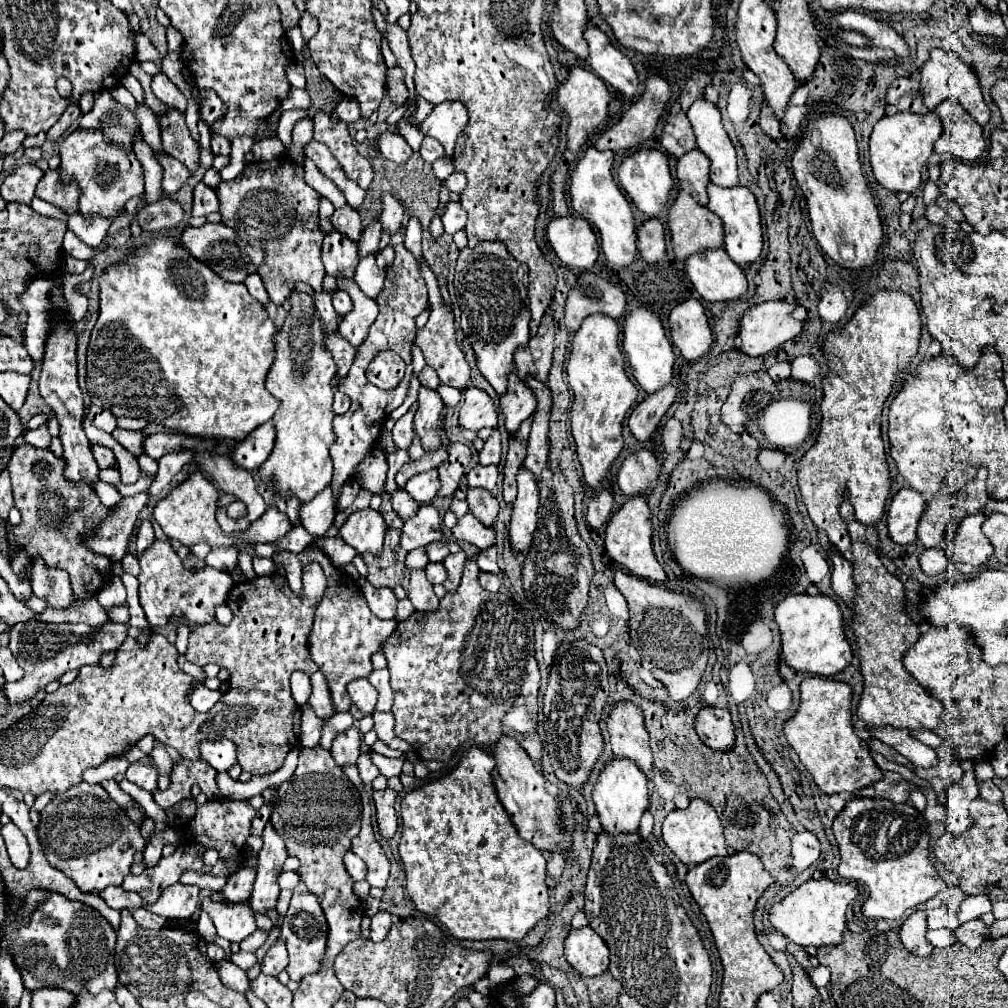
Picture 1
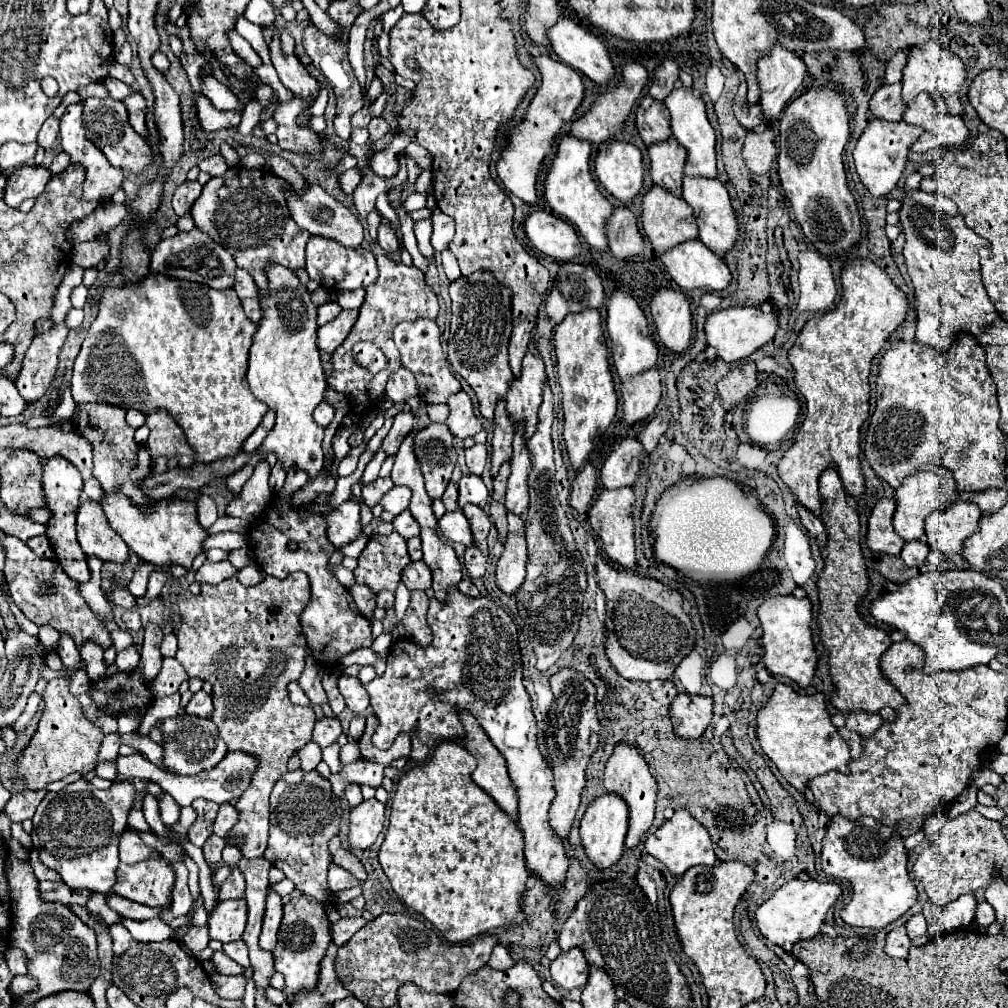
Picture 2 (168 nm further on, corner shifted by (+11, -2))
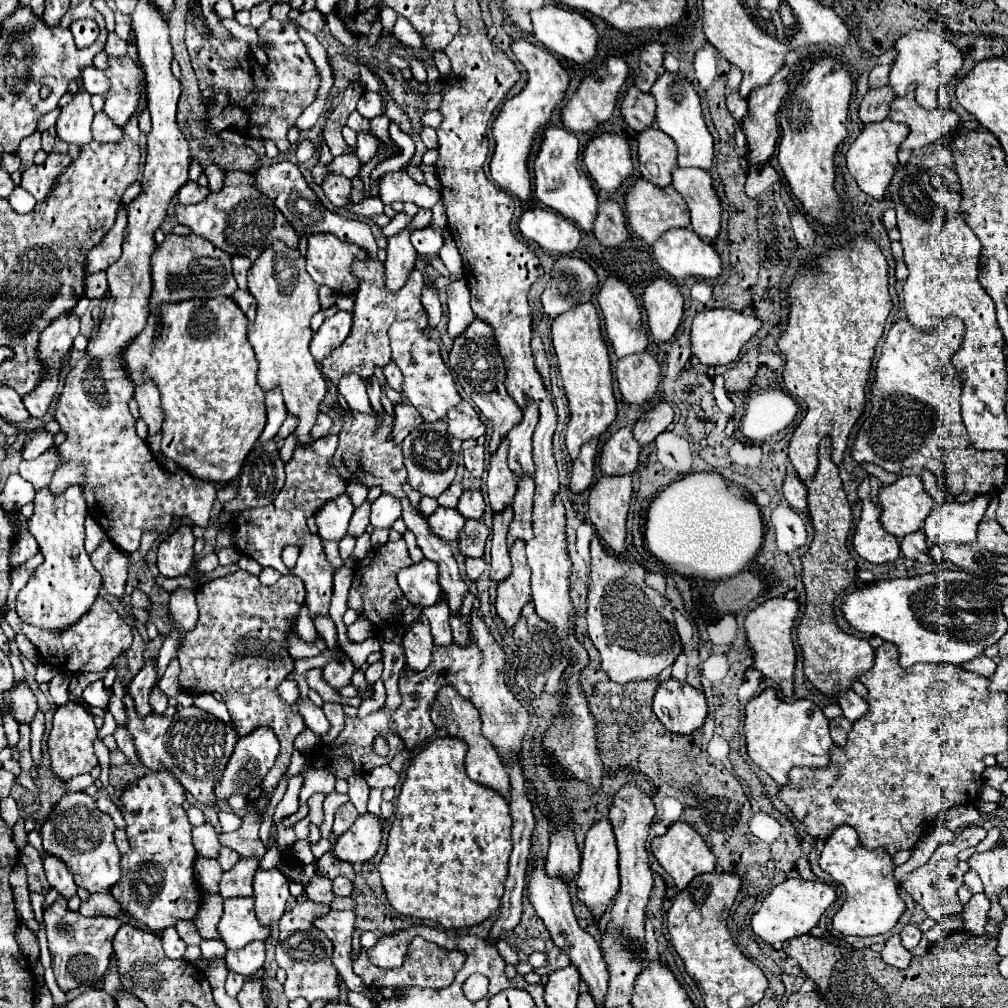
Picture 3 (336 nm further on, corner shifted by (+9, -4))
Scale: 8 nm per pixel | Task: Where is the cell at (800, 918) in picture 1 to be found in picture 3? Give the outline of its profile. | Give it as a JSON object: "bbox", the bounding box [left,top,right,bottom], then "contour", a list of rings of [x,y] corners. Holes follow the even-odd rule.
{"bbox":[751,878,835,946],"contour":[[[787,878],[785,882],[777,884],[771,894],[763,900],[761,908],[751,916],[751,928],[755,936],[759,936],[763,942],[775,946],[783,944],[789,938],[807,934],[821,918],[827,906],[831,906],[835,900],[835,890],[821,882],[809,882],[801,878]]]}

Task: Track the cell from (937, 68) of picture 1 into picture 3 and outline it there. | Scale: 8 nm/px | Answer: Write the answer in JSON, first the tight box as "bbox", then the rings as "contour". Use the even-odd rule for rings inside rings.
{"bbox":[889,30,963,110],"contour":[[[911,30],[905,36],[901,36],[895,42],[895,50],[897,50],[897,58],[889,72],[889,86],[893,88],[895,96],[907,94],[907,86],[915,84],[917,102],[927,110],[937,108],[939,88],[943,88],[947,80],[951,80],[963,64],[961,52],[951,42],[937,36],[935,32],[923,32],[923,30]]]}

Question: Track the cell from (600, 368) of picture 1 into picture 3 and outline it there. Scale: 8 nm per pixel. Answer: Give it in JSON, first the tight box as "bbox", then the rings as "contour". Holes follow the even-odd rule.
{"bbox":[551,302,617,460],"contour":[[[591,302],[579,304],[563,312],[561,316],[557,316],[551,324],[551,340],[559,360],[563,388],[571,408],[571,420],[567,424],[565,438],[567,438],[569,456],[575,460],[575,456],[579,454],[579,448],[593,436],[603,434],[617,416],[609,352],[601,336],[601,326],[599,326],[595,306]]]}

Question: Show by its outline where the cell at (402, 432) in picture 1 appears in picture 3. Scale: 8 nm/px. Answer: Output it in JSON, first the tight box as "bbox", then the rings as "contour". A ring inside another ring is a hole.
{"bbox":[393,402,423,444],"contour":[[[402,402],[394,406],[395,414],[395,432],[393,432],[393,440],[397,444],[403,442],[403,436],[407,436],[411,430],[415,430],[423,418],[419,416],[419,412],[411,412],[411,404]]]}

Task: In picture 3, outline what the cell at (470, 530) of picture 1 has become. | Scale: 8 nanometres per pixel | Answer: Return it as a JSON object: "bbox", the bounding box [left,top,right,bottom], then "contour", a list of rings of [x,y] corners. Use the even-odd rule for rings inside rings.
{"bbox":[427,506,465,540],"contour":[[[441,506],[431,516],[427,516],[427,522],[429,522],[431,530],[435,532],[435,536],[439,536],[443,540],[457,540],[459,532],[465,524],[463,516],[459,516],[457,510],[441,508]]]}

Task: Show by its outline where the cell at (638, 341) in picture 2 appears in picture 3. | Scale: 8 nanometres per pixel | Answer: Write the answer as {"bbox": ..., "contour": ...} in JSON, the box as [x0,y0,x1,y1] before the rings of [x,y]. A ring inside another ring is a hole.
{"bbox":[597,276,647,358],"contour":[[[609,276],[599,288],[597,302],[599,302],[599,308],[603,312],[607,338],[613,344],[613,350],[615,350],[617,358],[623,358],[623,356],[629,356],[629,354],[635,354],[635,352],[643,352],[647,348],[647,332],[643,328],[641,312],[639,312],[639,306],[635,302],[629,286],[625,282],[621,282],[619,278]]]}

